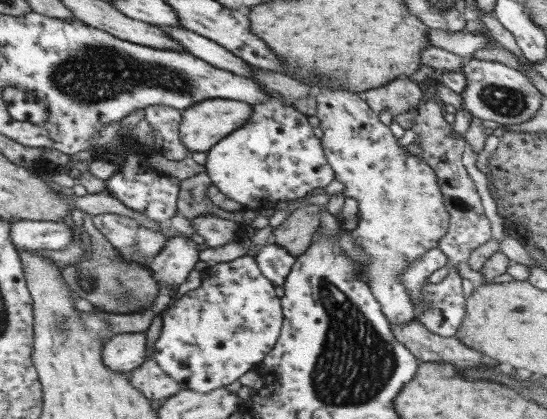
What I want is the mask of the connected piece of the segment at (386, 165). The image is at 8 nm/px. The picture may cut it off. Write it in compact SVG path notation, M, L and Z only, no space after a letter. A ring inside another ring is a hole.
M322 89L320 91L315 91L315 98L317 99L317 116L320 120L320 126L322 128L322 139L321 145L324 151L324 156L330 165L330 168L333 170L336 181L344 184L344 190L342 194L345 198L352 198L358 202L358 213L359 220L357 221L357 227L353 230L348 231L349 235L351 235L351 239L353 239L353 243L357 245L357 247L361 247L365 253L368 254L368 258L370 261L366 263L366 267L364 267L363 273L365 273L365 277L367 277L367 284L370 286L371 292L374 294L374 297L378 300L378 303L381 305L382 313L386 316L386 319L392 324L403 324L406 322L414 321L414 307L411 304L410 296L406 291L405 285L401 280L401 275L405 273L408 268L410 268L410 264L414 262L414 260L421 259L422 256L427 251L434 249L439 244L439 241L443 239L444 234L447 232L449 226L449 213L445 208L444 202L442 202L442 191L440 191L440 185L438 185L437 175L430 165L426 165L420 157L411 156L406 153L406 149L400 146L398 143L398 139L394 137L389 129L388 125L384 125L382 121L380 121L379 115L367 104L365 99L362 99L357 93L349 92L346 90L331 90Z

